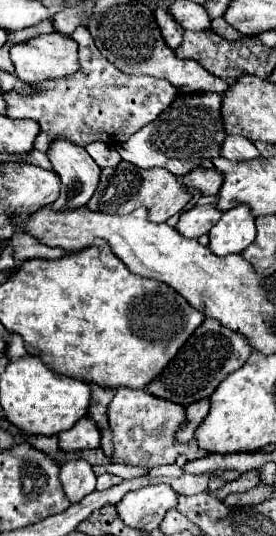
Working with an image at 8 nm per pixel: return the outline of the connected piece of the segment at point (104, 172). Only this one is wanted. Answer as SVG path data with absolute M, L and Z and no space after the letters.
M121 161L117 167L105 167L101 169L101 183L87 203L87 209L91 211L103 211L103 213L117 213L125 215L135 211L137 207L149 209L149 219L163 223L171 215L179 213L187 203L191 201L191 195L181 187L175 175L169 171L163 171L159 167L155 169L139 169L127 161Z

